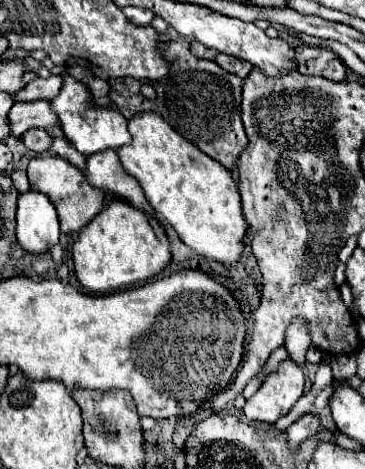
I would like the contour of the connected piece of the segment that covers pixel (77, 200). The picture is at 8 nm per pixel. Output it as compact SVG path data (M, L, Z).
M38 156L32 158L28 164L28 180L30 188L36 192L42 192L50 198L50 202L56 206L60 228L64 234L82 230L102 208L104 208L104 192L100 188L94 188L88 184L82 170L68 164L64 158L58 156Z

